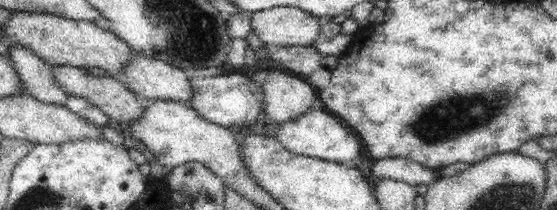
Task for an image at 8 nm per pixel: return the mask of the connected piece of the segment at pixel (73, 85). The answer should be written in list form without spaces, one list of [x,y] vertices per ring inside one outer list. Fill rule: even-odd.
[[[58,66],[52,68],[52,74],[57,85],[68,95],[81,96],[99,107],[110,118],[112,125],[129,124],[133,120],[141,120],[145,116],[145,106],[137,100],[137,95],[120,80],[105,75],[93,78],[85,74],[85,69],[72,66]]]

